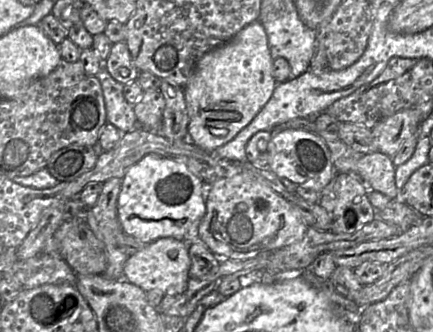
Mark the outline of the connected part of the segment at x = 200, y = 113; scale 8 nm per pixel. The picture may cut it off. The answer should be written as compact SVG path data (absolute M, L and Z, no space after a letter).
M258 20L197 61L184 86L189 115L188 133L194 145L213 152L231 141L254 119L269 101L277 85L273 61L267 34Z

